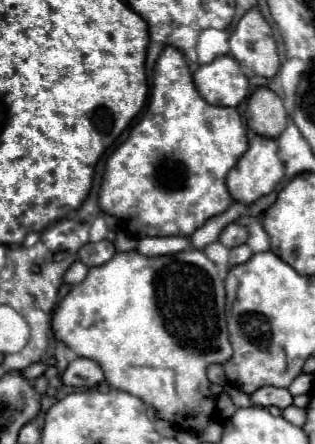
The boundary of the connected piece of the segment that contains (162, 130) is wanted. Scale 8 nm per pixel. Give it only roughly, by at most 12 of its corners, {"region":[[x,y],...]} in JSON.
{"region":[[165,46],[105,162],[99,206],[133,238],[189,238],[229,208],[247,150]]}

